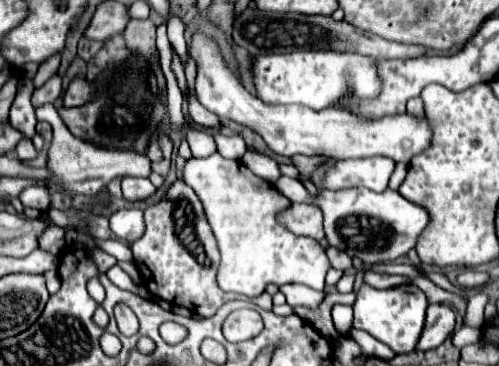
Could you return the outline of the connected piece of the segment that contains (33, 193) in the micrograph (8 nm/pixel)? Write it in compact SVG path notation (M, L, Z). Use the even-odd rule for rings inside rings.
M30 187L20 195L20 201L24 203L24 207L34 207L44 213L50 203L50 191L42 187Z

